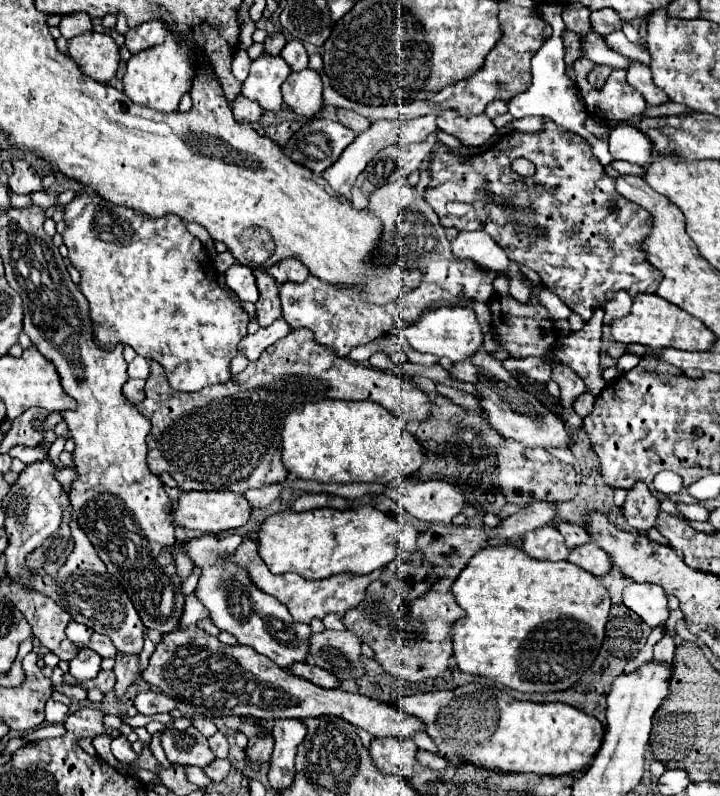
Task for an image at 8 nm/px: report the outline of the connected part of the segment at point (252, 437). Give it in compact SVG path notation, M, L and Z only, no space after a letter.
M299 328L299 330L291 330L289 336L285 336L283 340L279 340L273 348L267 348L259 360L251 362L241 374L233 376L229 382L225 384L213 384L213 386L205 386L193 394L181 394L181 392L173 392L169 388L169 382L165 378L165 370L159 366L159 364L151 364L151 378L147 380L145 384L145 398L143 402L137 404L137 410L151 422L151 432L147 436L147 466L149 470L159 476L161 472L169 472L173 476L173 480L177 482L177 486L183 490L183 492L189 492L189 490L231 490L231 492L237 492L237 494L243 494L247 492L249 488L261 488L261 486L269 486L269 484L277 484L277 482L283 482L287 478L287 470L281 462L281 430L283 430L283 422L289 414L289 410L295 410L299 408L301 404L305 402L319 402L323 398L333 398L333 400L371 400L371 402L377 402L381 406L385 406L387 410L391 410L395 416L399 416L401 420L415 420L415 422L423 422L431 416L431 400L429 396L407 376L401 376L401 374L395 374L395 372L389 372L389 370L375 370L375 368L367 368L359 362L353 362L349 358L339 358L335 356L333 352L329 352L329 348L321 348L321 344L317 344L313 340L313 332L309 332L307 328Z

